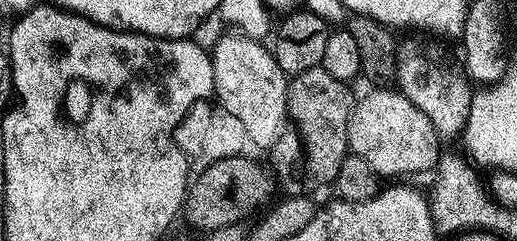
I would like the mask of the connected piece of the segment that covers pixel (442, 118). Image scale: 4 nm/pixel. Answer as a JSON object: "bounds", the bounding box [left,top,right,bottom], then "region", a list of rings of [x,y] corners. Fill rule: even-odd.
{"bounds":[396,39,474,136],"region":[[[413,39],[409,47],[402,46],[397,52],[397,78],[396,84],[399,86],[401,94],[406,95],[431,121],[431,125],[436,129],[438,136],[453,135],[464,128],[474,92],[469,91],[470,82],[464,70],[444,51],[441,47],[436,47],[433,43],[420,43]]]}

